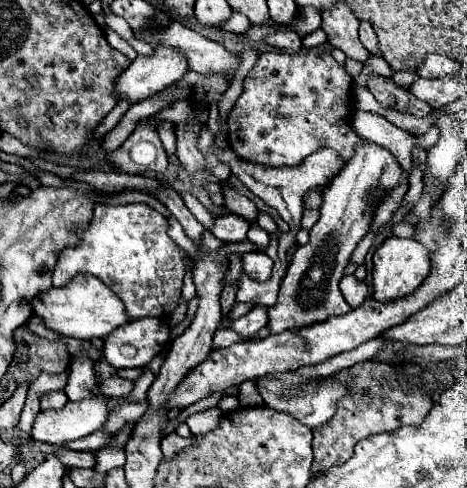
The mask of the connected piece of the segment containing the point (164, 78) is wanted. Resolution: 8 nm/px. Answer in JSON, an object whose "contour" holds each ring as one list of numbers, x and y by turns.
{"contour":[[159,45,151,57,139,55,117,79,115,89,119,99,131,103,143,101,185,77,189,63,179,49]]}

